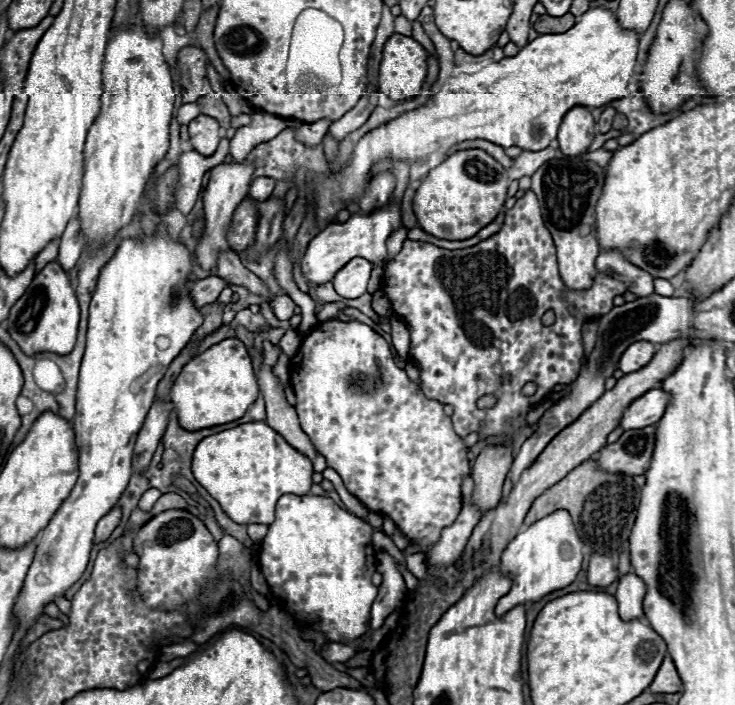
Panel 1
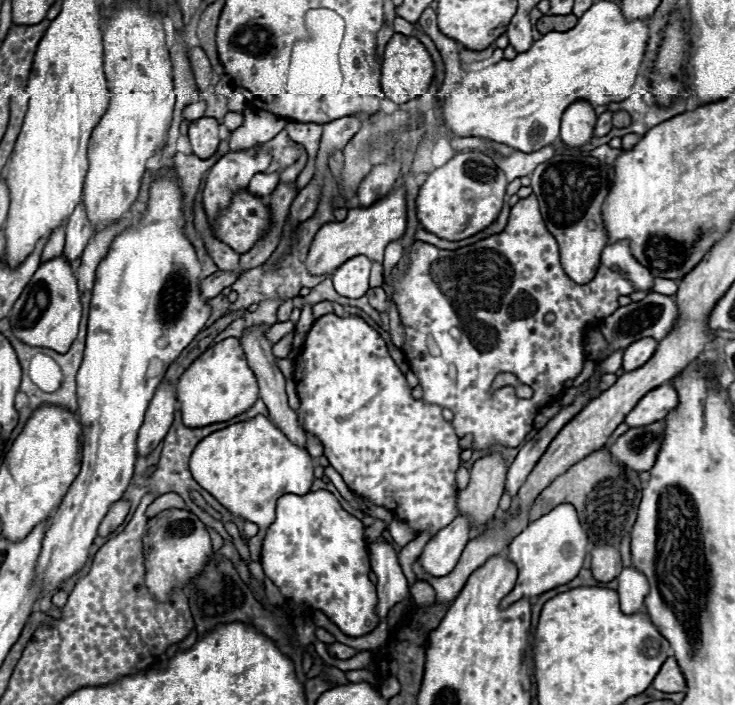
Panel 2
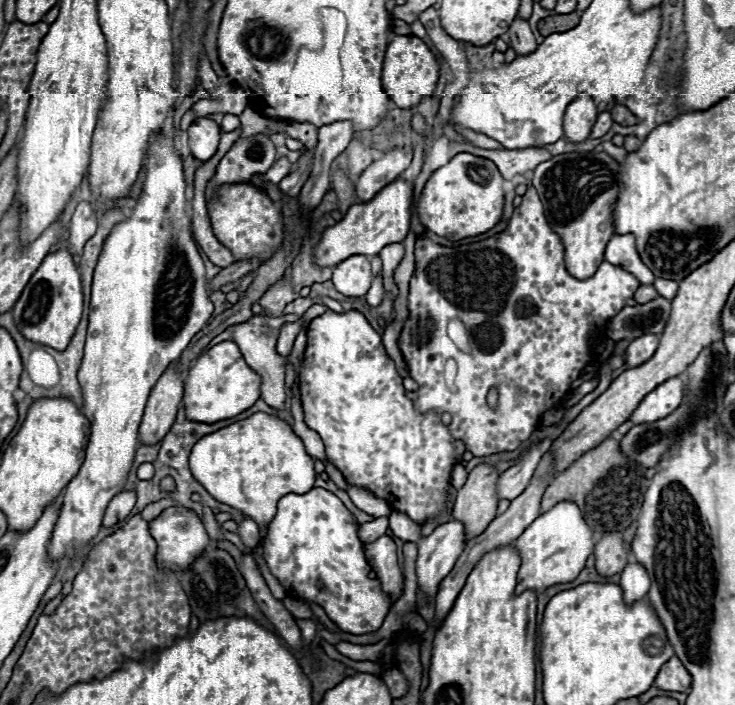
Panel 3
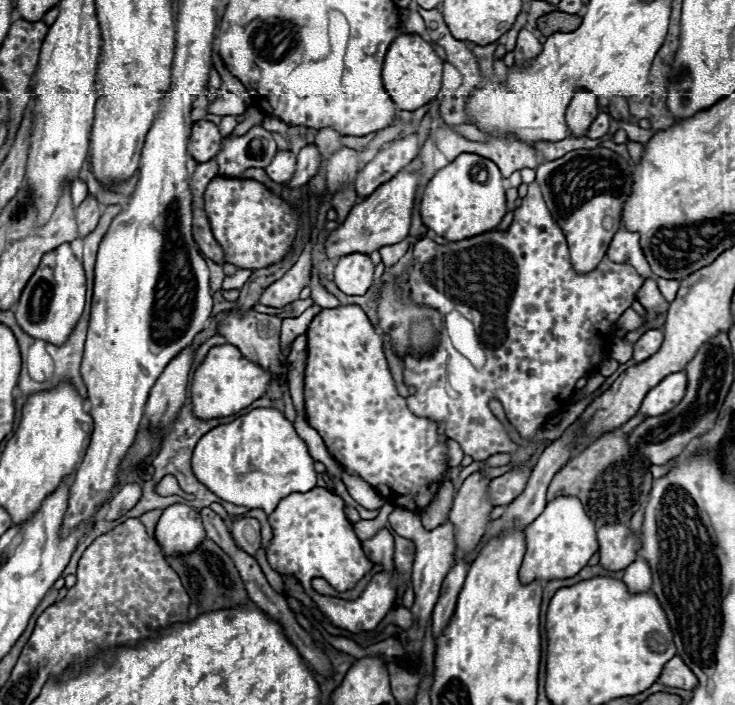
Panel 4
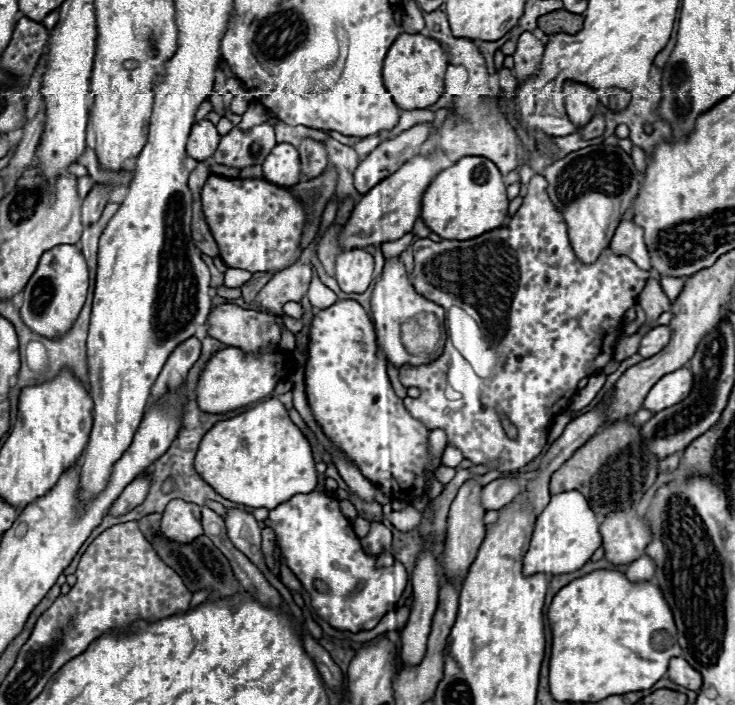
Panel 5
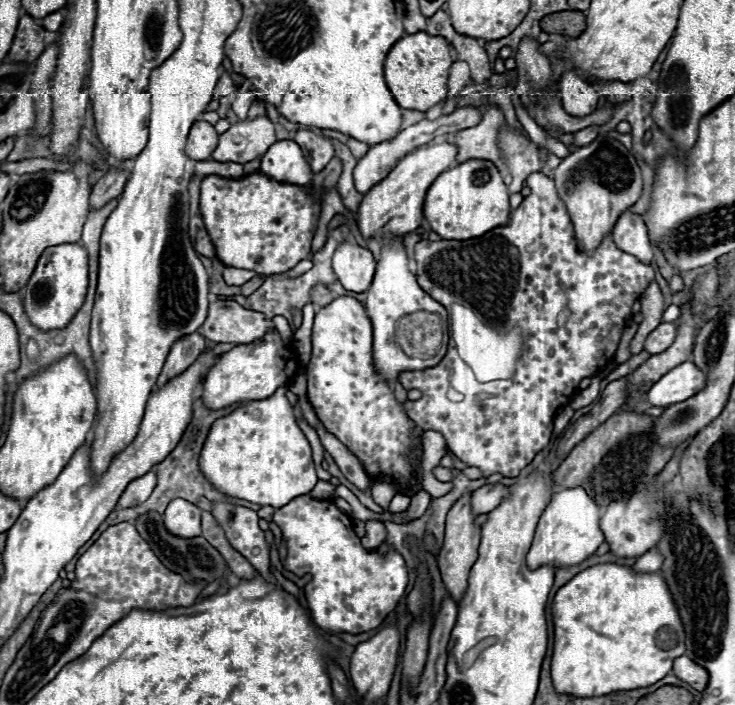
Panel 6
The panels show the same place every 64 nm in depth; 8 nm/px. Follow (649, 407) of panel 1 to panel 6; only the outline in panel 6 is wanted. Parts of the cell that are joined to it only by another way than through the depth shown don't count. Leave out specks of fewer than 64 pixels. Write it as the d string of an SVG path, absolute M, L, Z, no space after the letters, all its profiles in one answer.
M686 360L654 382L646 396L652 406L670 406L698 394L704 388L704 382L706 374L692 360Z

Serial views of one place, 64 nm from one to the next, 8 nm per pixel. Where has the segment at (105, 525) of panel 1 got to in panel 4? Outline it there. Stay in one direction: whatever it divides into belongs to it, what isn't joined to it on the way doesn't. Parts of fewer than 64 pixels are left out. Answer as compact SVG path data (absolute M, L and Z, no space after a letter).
M138 482L134 484L124 484L118 494L110 500L108 504L108 514L106 514L106 520L116 520L120 516L124 516L128 510L132 510L136 506L136 502L140 500L140 494L142 494L142 486Z

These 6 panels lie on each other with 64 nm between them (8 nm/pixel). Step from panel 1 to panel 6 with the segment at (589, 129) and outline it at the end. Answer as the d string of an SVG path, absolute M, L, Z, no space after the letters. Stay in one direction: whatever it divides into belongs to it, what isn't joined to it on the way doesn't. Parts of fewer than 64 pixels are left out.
M564 70L558 80L558 92L562 96L564 110L572 116L588 116L596 110L600 98L600 94L576 70Z

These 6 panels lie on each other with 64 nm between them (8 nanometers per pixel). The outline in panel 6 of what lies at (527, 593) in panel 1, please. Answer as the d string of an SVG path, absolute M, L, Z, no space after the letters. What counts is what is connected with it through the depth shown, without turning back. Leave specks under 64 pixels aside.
M566 488L558 494L554 494L552 502L540 516L540 522L536 526L532 548L526 556L528 568L538 568L544 564L552 566L574 566L586 560L590 554L598 550L598 546L604 542L604 534L598 526L600 520L600 506L594 502L594 498L582 488Z

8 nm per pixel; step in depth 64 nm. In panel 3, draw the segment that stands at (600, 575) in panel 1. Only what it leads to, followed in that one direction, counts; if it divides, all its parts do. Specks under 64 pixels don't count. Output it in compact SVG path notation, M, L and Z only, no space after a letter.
M604 532L594 548L596 570L602 576L612 576L624 570L630 562L630 548L622 540L622 532Z

